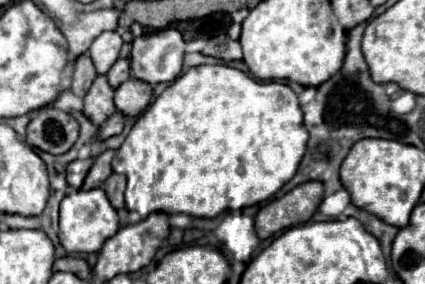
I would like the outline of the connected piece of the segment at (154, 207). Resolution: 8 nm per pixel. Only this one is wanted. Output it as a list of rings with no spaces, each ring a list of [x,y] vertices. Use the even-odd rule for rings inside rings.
[[[199,65],[199,67],[189,69],[181,77],[177,77],[155,99],[155,103],[149,105],[143,115],[139,115],[139,119],[135,121],[133,129],[129,131],[125,143],[117,149],[117,153],[113,157],[113,171],[127,177],[125,205],[127,205],[129,211],[137,211],[141,215],[141,219],[145,219],[149,213],[155,213],[155,211],[165,211],[169,215],[187,213],[187,215],[195,215],[195,217],[213,219],[227,209],[243,209],[243,207],[249,207],[249,205],[257,205],[261,201],[267,201],[271,195],[275,195],[295,175],[295,171],[299,167],[299,161],[305,153],[307,139],[309,139],[309,133],[303,125],[303,111],[301,111],[301,105],[297,101],[295,91],[289,85],[277,83],[277,81],[257,81],[257,79],[249,77],[247,73],[243,73],[239,69],[233,69],[233,67],[227,67],[227,65]]]

